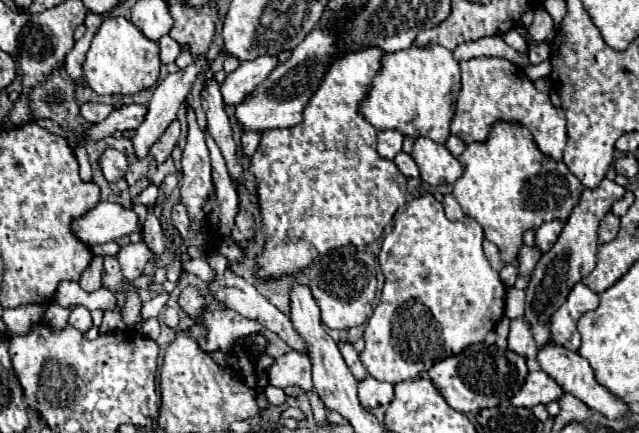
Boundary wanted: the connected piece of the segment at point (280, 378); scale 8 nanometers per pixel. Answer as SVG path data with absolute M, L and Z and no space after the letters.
M289 351L275 361L269 369L269 383L275 387L299 387L303 391L313 389L311 359L301 351Z

